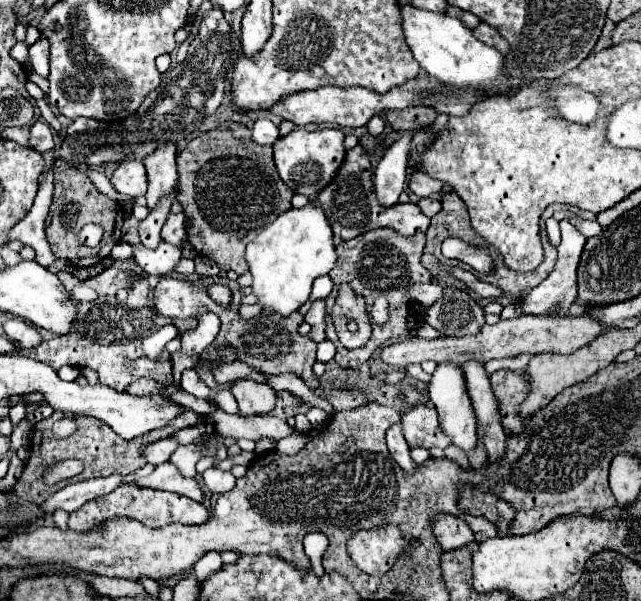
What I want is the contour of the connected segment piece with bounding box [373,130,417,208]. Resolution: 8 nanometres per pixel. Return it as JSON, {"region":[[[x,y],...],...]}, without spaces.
{"region":[[[401,130],[399,140],[395,140],[381,162],[375,168],[373,184],[375,196],[383,208],[391,208],[397,204],[399,194],[405,188],[405,174],[407,174],[407,156],[411,150],[411,138],[417,130]]]}

